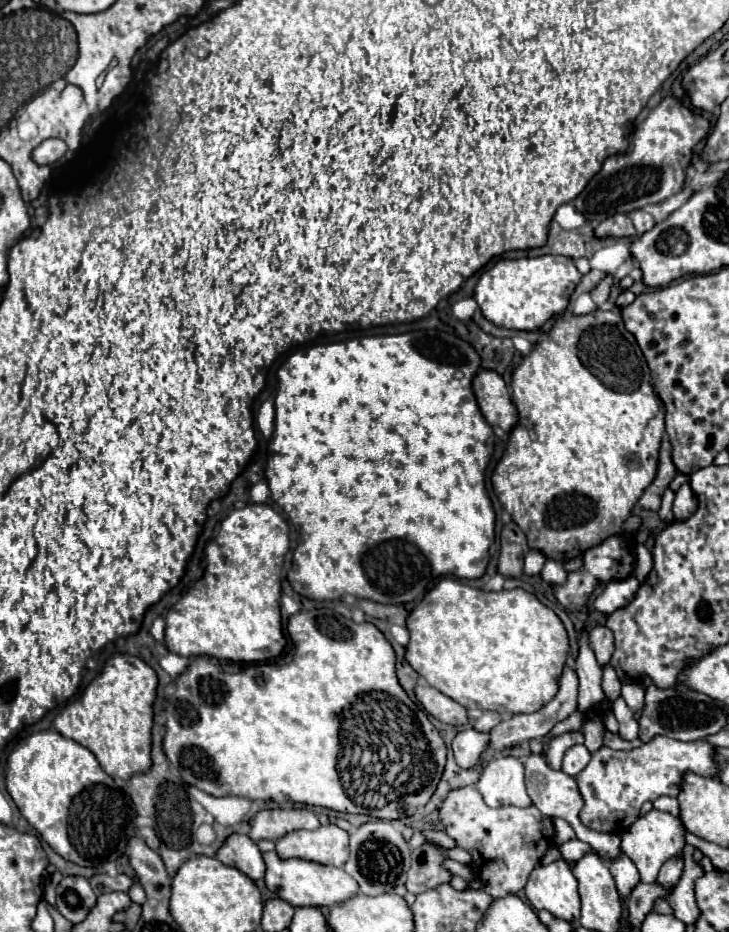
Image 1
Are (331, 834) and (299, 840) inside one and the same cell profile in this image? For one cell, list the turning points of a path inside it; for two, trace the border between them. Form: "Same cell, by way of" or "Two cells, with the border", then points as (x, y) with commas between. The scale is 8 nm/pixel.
Same cell, by way of (315, 836)

